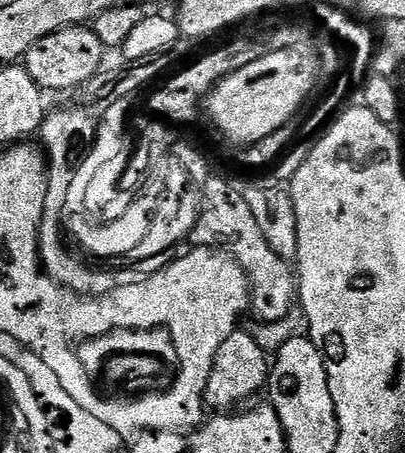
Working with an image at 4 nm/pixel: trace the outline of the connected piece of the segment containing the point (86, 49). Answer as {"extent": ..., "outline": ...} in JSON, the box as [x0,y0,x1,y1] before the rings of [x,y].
{"extent":[23,25,107,92],"outline":[[[88,25],[68,26],[59,32],[51,32],[51,36],[43,36],[43,40],[35,40],[31,48],[27,48],[23,65],[25,71],[35,80],[42,91],[67,90],[73,92],[89,82],[102,69],[107,47],[95,36]]]}

